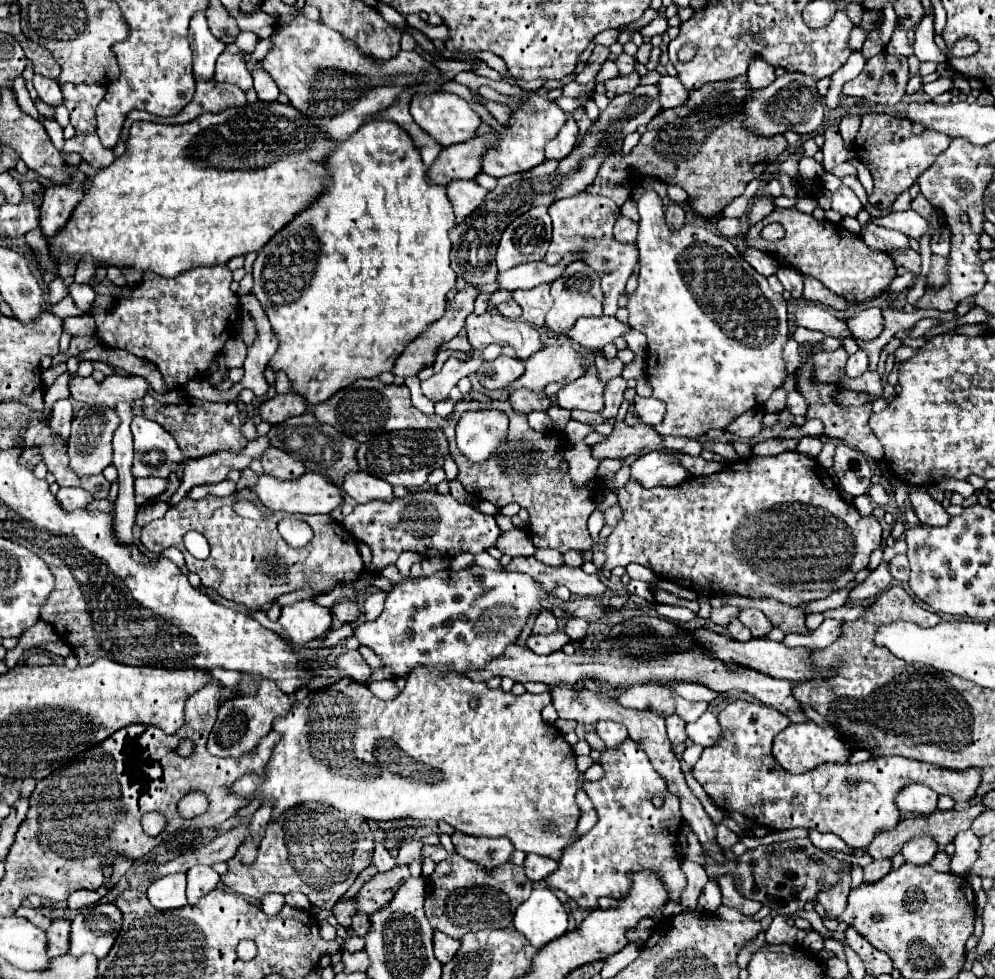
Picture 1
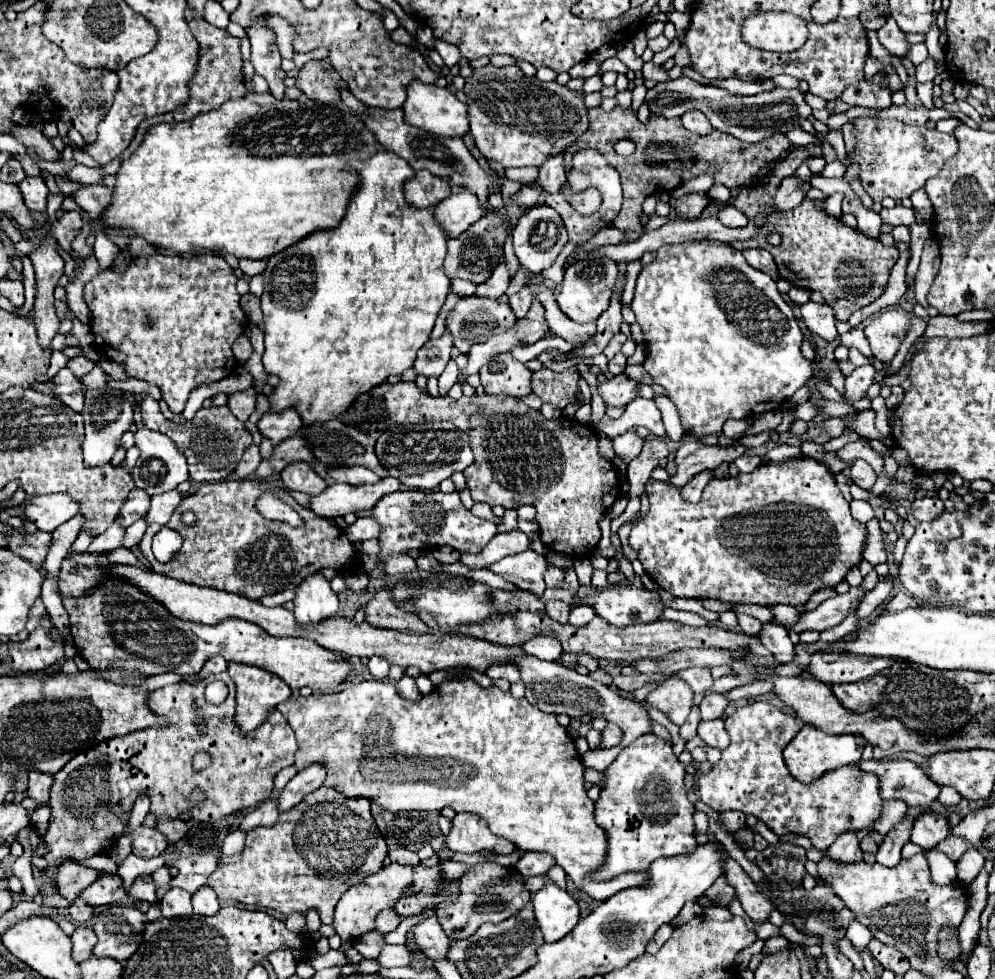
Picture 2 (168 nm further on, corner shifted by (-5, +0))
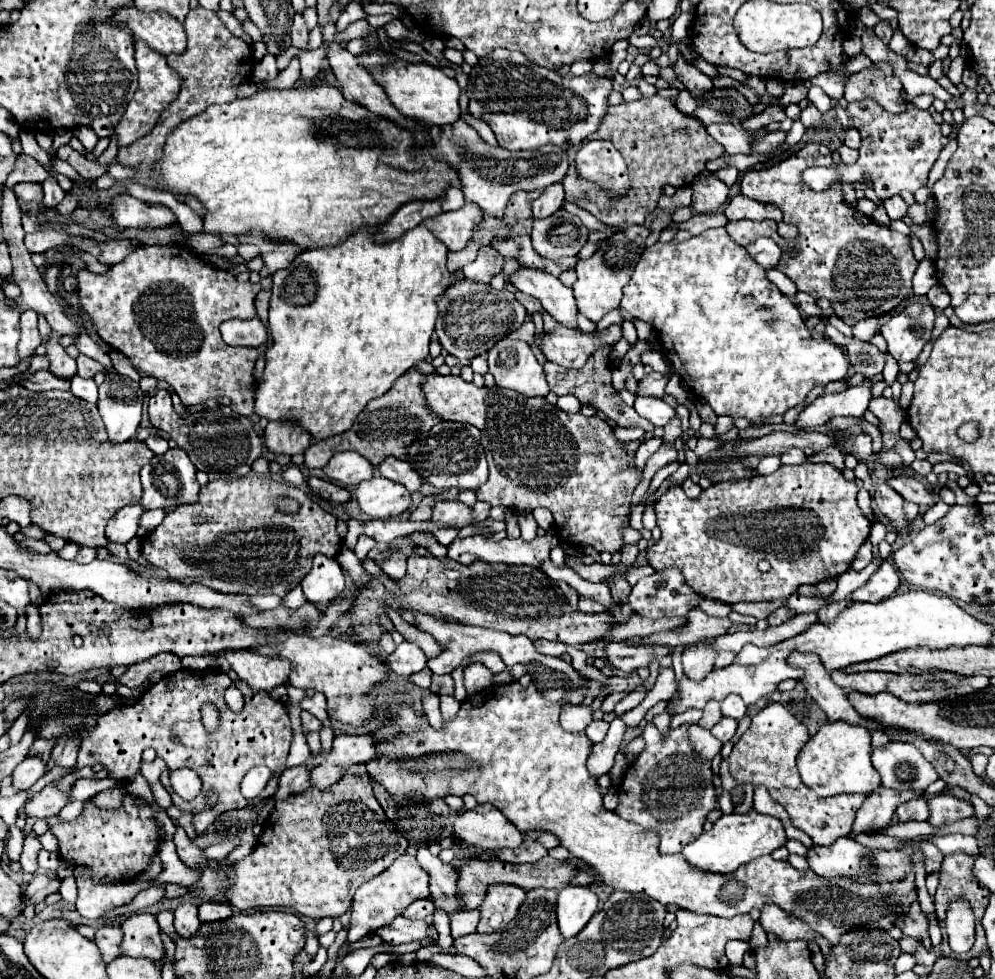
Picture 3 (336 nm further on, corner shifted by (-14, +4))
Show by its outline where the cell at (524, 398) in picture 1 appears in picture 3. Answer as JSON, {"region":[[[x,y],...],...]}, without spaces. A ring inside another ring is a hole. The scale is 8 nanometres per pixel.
{"region":[[[609,347],[595,351],[581,369],[565,369],[565,367],[559,367],[559,365],[547,361],[543,365],[543,369],[545,369],[545,377],[547,377],[547,383],[549,383],[549,389],[555,395],[575,395],[581,405],[593,405],[595,411],[603,413],[607,419],[613,419],[619,427],[641,427],[645,431],[645,435],[649,435],[653,431],[653,425],[647,423],[647,419],[639,417],[637,411],[633,411],[633,407],[627,407],[621,401],[619,393],[611,387],[609,351],[611,351]]]}

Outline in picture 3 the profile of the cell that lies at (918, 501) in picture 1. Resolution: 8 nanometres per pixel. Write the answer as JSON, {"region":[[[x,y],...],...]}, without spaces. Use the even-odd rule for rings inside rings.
{"region":[[[893,477],[887,481],[901,497],[905,497],[907,501],[913,501],[917,503],[919,507],[933,507],[935,501],[933,501],[933,493],[921,483],[917,481],[915,477]]]}

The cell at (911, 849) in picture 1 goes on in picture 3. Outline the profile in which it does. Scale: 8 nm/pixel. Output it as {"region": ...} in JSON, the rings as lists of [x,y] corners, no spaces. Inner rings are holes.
{"region":[[[949,793],[935,795],[927,803],[929,803],[929,811],[931,811],[927,821],[933,827],[943,827],[943,825],[955,823],[959,819],[973,817],[973,805],[969,801],[953,797]]]}

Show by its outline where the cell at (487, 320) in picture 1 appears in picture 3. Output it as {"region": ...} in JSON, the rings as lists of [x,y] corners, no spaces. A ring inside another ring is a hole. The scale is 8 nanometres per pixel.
{"region":[[[469,279],[455,281],[449,291],[439,297],[439,321],[435,325],[435,333],[439,343],[447,353],[465,361],[481,355],[481,349],[491,349],[497,339],[521,327],[527,317],[525,307],[515,299],[515,295],[507,289],[495,291],[487,283],[475,283]]]}

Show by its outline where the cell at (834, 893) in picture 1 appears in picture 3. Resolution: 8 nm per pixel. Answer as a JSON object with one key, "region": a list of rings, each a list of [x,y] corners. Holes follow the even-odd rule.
{"region":[[[885,787],[875,789],[869,797],[867,803],[863,803],[863,807],[857,811],[855,823],[853,823],[853,831],[849,837],[857,837],[861,833],[877,833],[881,829],[885,829],[895,813],[895,809],[913,799],[919,797],[921,793],[915,791],[891,791]]]}

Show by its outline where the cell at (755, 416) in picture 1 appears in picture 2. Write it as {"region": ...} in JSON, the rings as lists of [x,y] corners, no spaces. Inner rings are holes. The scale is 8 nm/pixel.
{"region":[[[730,419],[724,423],[724,435],[726,437],[736,437],[736,435],[742,435],[746,429],[750,427],[748,421],[736,421],[736,419]]]}

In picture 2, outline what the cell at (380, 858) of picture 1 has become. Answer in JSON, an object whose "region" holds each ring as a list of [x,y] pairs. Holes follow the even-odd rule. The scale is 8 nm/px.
{"region":[[[404,847],[390,851],[390,859],[392,859],[392,861],[396,861],[396,863],[400,863],[400,865],[410,865],[410,867],[418,867],[418,865],[420,865],[418,855],[416,855],[414,851],[404,849]]]}

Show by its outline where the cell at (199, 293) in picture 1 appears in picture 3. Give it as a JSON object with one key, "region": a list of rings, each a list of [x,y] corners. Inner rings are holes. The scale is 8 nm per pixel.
{"region":[[[139,245],[121,263],[111,265],[105,275],[95,275],[87,269],[81,269],[77,281],[77,295],[81,299],[81,305],[93,317],[101,339],[129,357],[135,369],[157,377],[159,381],[167,381],[185,407],[195,407],[213,397],[229,397],[233,411],[239,411],[239,415],[247,417],[253,413],[253,367],[259,351],[227,345],[221,339],[219,325],[227,319],[253,319],[253,301],[261,289],[259,285],[239,283],[233,273],[213,269],[191,251],[177,245]]]}

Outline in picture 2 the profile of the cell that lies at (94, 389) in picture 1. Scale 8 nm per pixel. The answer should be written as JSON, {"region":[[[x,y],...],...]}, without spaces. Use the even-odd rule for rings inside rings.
{"region":[[[64,367],[64,369],[60,369],[58,373],[56,373],[56,377],[52,377],[52,395],[62,395],[62,393],[76,393],[76,391],[86,391],[84,389],[84,385],[80,383],[80,379],[78,377],[74,377],[72,373],[70,373],[70,369],[68,367]]]}

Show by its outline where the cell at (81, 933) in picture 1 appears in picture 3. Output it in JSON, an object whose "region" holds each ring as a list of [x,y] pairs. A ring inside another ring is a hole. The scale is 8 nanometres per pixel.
{"region":[[[135,913],[119,927],[123,931],[123,941],[119,945],[123,955],[147,957],[153,961],[163,959],[163,943],[159,937],[157,917],[153,913]]]}

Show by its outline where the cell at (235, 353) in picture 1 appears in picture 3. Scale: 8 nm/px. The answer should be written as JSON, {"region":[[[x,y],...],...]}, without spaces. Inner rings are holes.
{"region":[[[259,317],[241,321],[241,319],[231,319],[221,323],[221,335],[223,341],[229,345],[243,345],[243,347],[261,347],[267,341],[267,329],[259,321]]]}

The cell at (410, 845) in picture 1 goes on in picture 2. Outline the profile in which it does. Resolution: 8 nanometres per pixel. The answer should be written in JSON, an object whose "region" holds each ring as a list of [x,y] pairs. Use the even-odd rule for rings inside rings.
{"region":[[[390,863],[388,867],[382,867],[378,873],[370,875],[362,883],[350,887],[342,895],[342,899],[338,901],[336,913],[334,913],[334,929],[340,935],[340,939],[342,941],[356,941],[360,935],[374,931],[374,919],[376,919],[378,911],[392,907],[394,903],[398,903],[398,899],[402,899],[402,895],[408,895],[406,891],[410,889],[410,879],[412,879],[410,867]]]}

